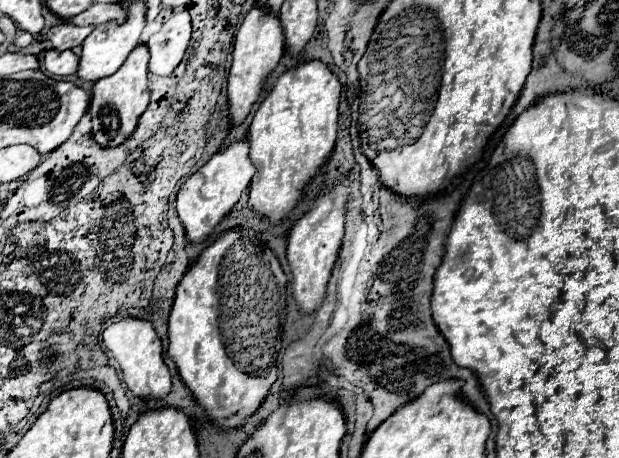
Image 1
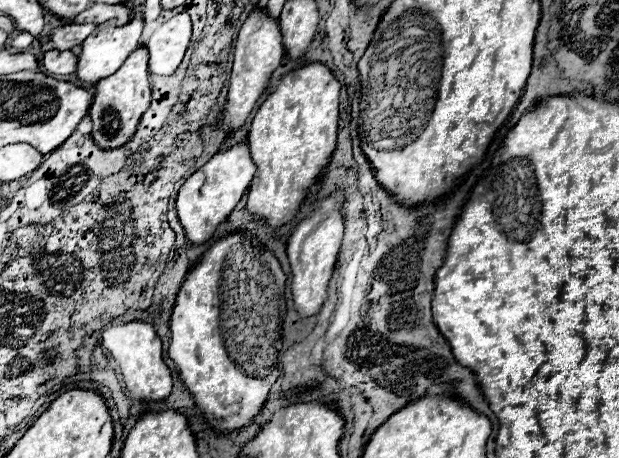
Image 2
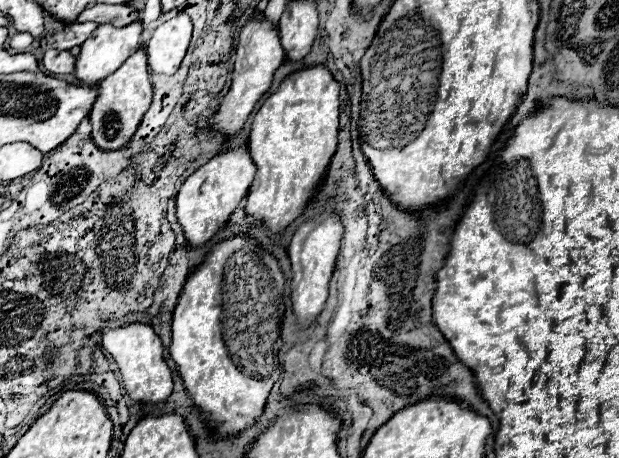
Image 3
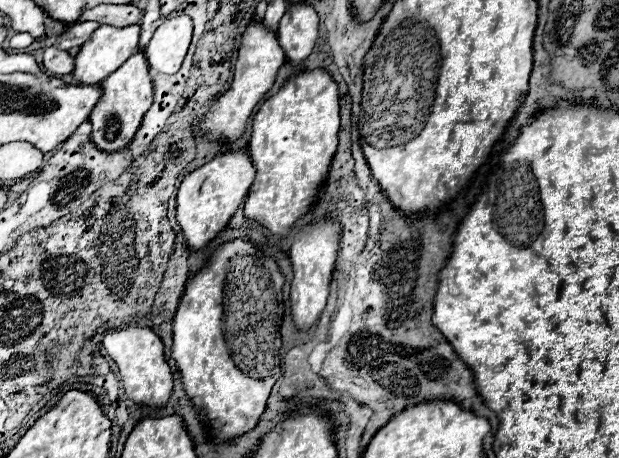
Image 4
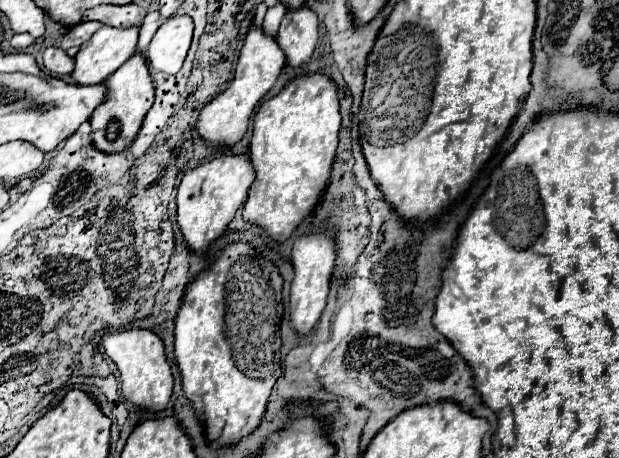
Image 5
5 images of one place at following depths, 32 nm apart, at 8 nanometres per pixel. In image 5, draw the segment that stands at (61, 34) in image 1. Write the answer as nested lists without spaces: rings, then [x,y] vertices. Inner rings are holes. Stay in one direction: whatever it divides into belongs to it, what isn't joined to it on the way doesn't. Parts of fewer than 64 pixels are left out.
[[[82,22],[82,24],[72,26],[72,28],[62,36],[60,48],[62,48],[62,50],[68,50],[68,48],[72,48],[72,46],[84,44],[86,40],[90,40],[90,36],[92,36],[100,26],[102,26],[100,22]]]

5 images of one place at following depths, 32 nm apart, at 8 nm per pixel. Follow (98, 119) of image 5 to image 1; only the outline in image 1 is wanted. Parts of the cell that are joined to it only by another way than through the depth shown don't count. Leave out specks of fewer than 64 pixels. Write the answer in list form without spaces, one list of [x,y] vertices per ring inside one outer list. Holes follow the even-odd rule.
[[[138,44],[138,48],[134,48],[134,52],[130,52],[128,60],[122,64],[122,68],[106,78],[96,80],[94,88],[92,88],[92,100],[88,106],[88,114],[92,116],[92,134],[94,140],[106,148],[110,146],[118,146],[122,144],[122,140],[128,140],[138,124],[140,114],[146,110],[148,100],[150,100],[150,92],[148,92],[148,48],[146,44]]]

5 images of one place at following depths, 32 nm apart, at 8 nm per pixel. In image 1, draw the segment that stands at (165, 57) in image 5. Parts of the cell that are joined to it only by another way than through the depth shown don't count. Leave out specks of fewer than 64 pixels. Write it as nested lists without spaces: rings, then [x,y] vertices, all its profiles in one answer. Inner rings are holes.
[[[178,12],[174,14],[146,44],[150,48],[150,72],[156,76],[170,76],[174,68],[180,64],[188,42],[190,42],[192,26],[190,14]]]

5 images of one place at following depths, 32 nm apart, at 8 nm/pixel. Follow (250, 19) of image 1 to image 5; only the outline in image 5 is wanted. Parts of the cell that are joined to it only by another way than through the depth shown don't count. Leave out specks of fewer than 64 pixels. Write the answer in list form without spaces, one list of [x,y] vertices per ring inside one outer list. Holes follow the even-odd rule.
[[[250,26],[236,62],[234,80],[224,92],[214,96],[212,102],[198,116],[196,130],[200,132],[200,136],[212,146],[234,146],[236,142],[240,142],[256,104],[262,100],[266,92],[270,92],[284,64],[286,64],[286,56],[278,48],[278,42],[274,40],[274,36],[264,34],[262,28]]]

